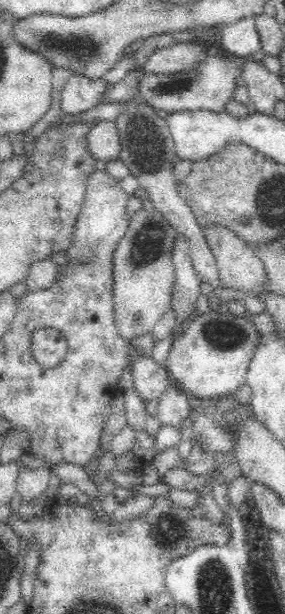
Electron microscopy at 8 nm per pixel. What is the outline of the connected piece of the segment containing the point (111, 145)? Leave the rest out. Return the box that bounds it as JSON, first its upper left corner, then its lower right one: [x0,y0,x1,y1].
[84,120,120,162]

